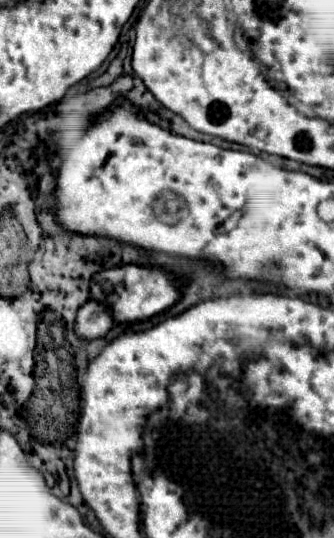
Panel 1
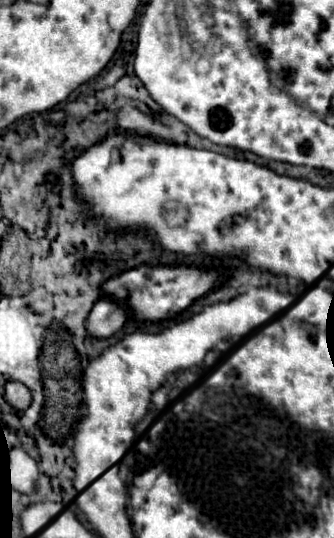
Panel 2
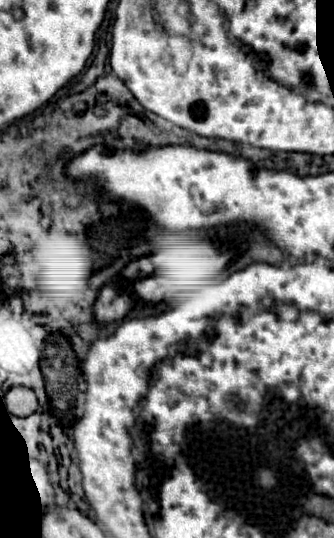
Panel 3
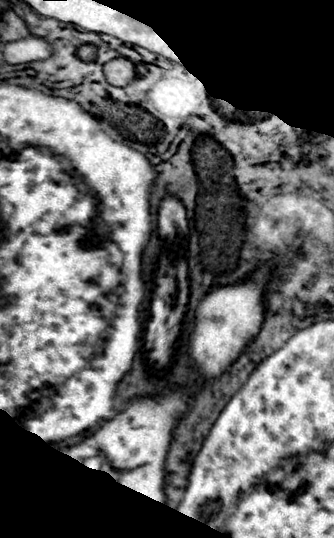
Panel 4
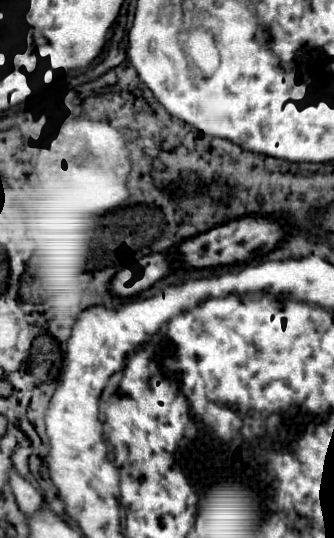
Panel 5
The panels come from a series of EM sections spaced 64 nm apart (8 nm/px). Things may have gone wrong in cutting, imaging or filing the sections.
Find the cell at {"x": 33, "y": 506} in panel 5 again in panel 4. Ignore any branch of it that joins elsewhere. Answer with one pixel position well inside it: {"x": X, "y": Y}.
{"x": 31, "y": 48}

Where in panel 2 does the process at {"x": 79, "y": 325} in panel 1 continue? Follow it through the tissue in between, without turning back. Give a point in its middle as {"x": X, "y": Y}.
{"x": 107, "y": 318}

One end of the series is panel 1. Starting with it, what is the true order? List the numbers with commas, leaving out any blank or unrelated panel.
1, 2, 3, 4, 5

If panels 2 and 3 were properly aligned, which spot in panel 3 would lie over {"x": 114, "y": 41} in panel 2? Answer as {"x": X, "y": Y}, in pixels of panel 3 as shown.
{"x": 91, "y": 43}

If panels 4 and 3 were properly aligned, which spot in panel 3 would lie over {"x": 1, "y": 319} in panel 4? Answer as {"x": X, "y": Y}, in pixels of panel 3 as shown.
{"x": 293, "y": 389}

